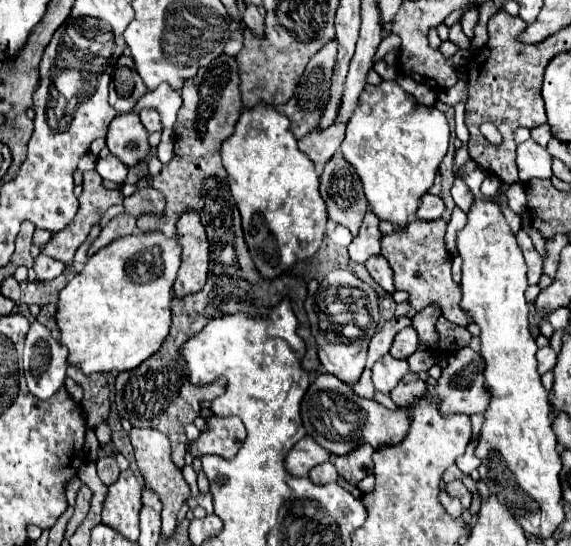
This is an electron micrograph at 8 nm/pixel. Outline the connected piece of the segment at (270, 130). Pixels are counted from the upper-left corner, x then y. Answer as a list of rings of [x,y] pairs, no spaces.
[[[258,102],[258,106],[254,108],[242,108],[234,132],[222,142],[220,152],[222,164],[228,172],[228,186],[232,198],[236,200],[242,216],[244,238],[256,266],[260,268],[260,274],[264,278],[274,278],[298,260],[310,258],[320,248],[328,216],[326,204],[318,192],[318,174],[312,160],[304,152],[300,152],[298,140],[290,132],[290,120],[266,102]]]

